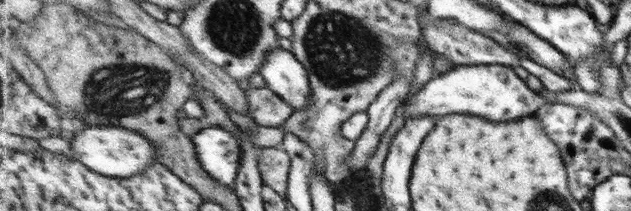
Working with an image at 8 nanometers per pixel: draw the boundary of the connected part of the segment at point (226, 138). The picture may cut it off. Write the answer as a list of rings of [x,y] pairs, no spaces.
[[[212,125],[193,135],[192,140],[209,175],[226,186],[235,183],[244,155],[240,139],[231,130]]]

